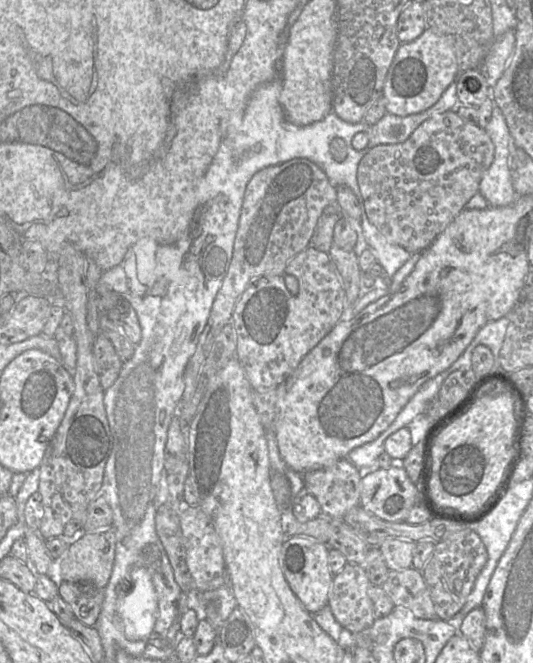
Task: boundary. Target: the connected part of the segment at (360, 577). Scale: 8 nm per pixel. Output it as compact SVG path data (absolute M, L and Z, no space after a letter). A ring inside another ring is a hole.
M347 563L333 577L328 606L339 624L351 633L368 629L375 620L374 605L368 596L371 582L362 565Z

